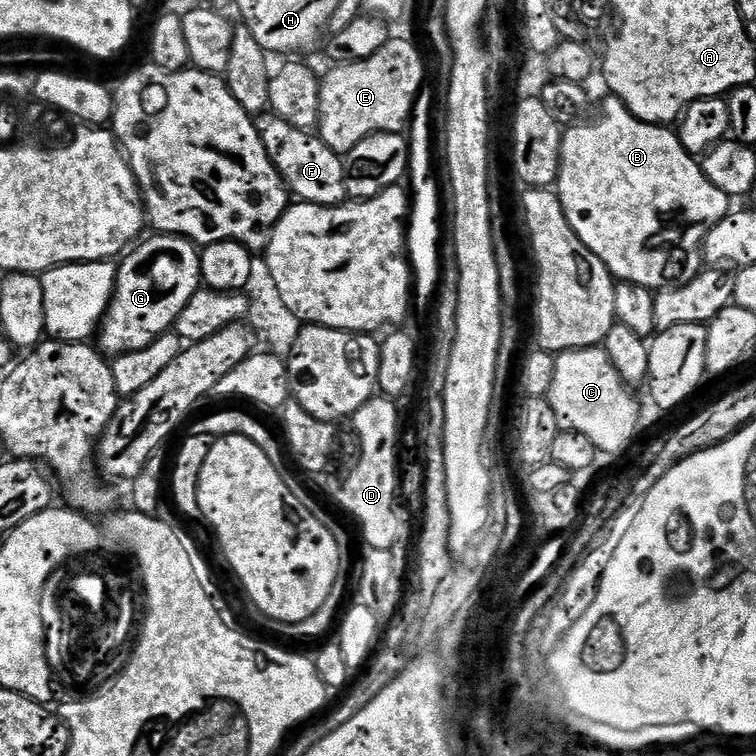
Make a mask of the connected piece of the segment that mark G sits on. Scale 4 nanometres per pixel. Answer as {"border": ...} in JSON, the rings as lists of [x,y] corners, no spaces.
{"border":[[[152,234],[146,240],[137,243],[121,259],[117,267],[115,294],[97,331],[97,347],[110,358],[147,349],[163,337],[160,336],[163,332],[171,333],[178,314],[186,310],[186,302],[190,302],[202,287],[201,249],[197,245],[185,236]]]}

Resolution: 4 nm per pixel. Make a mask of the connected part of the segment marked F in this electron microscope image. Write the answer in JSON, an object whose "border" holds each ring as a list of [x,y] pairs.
{"border":[[[271,110],[257,115],[255,121],[258,134],[262,138],[262,146],[266,146],[266,154],[274,162],[289,193],[297,201],[321,204],[327,208],[345,203],[348,191],[341,153],[330,150],[330,146],[326,146],[319,135],[313,134],[307,128],[290,126],[290,122],[278,118]]]}

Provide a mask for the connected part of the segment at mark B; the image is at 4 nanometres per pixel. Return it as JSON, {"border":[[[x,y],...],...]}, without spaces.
{"border":[[[608,98],[608,101],[600,108],[600,117],[597,120],[585,119],[583,122],[576,122],[563,133],[560,146],[560,172],[557,174],[554,191],[560,197],[562,210],[578,238],[591,252],[598,254],[602,262],[611,270],[617,281],[626,284],[637,284],[646,286],[653,290],[659,290],[669,286],[679,286],[693,280],[702,271],[702,249],[704,247],[704,232],[720,221],[730,211],[730,197],[710,178],[706,178],[701,161],[691,152],[687,152],[682,146],[679,135],[671,127],[659,124],[647,124],[638,117],[621,100]]]}

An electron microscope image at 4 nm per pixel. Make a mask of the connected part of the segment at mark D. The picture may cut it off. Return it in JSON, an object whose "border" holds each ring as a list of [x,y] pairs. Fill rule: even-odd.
{"border":[[[377,394],[350,417],[360,439],[360,461],[344,480],[340,504],[360,523],[360,532],[372,548],[392,548],[404,532],[404,512],[396,491],[400,476],[396,473],[396,447],[400,444],[400,416],[396,413],[397,401]]]}

